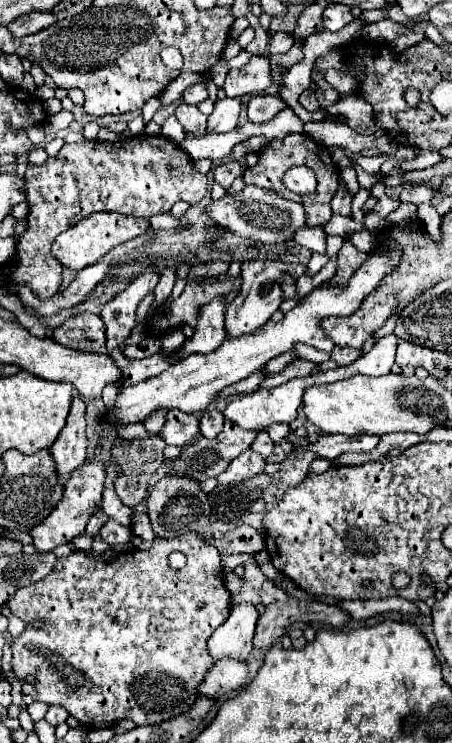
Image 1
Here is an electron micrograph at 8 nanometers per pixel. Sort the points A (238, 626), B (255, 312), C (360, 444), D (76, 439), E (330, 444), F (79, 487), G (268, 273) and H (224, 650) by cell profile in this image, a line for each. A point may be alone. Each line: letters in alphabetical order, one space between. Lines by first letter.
A H
B G
C E
D
F

